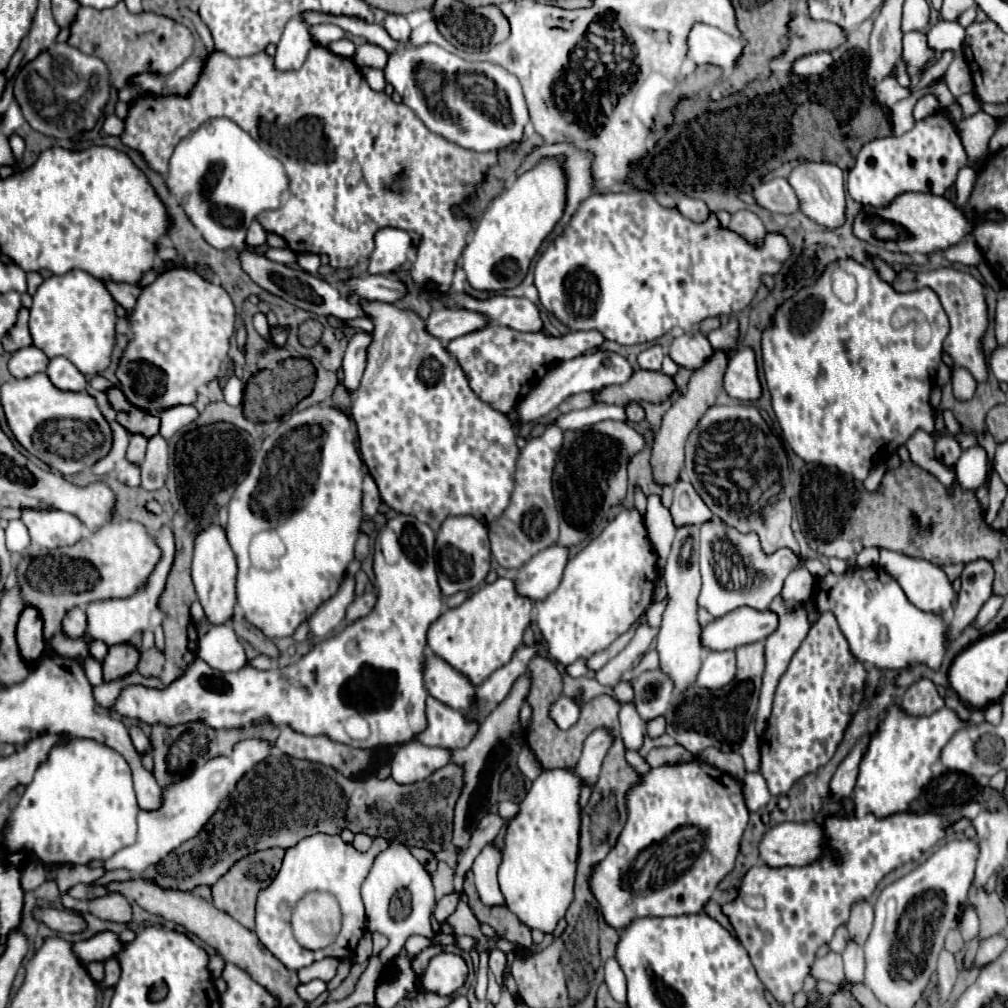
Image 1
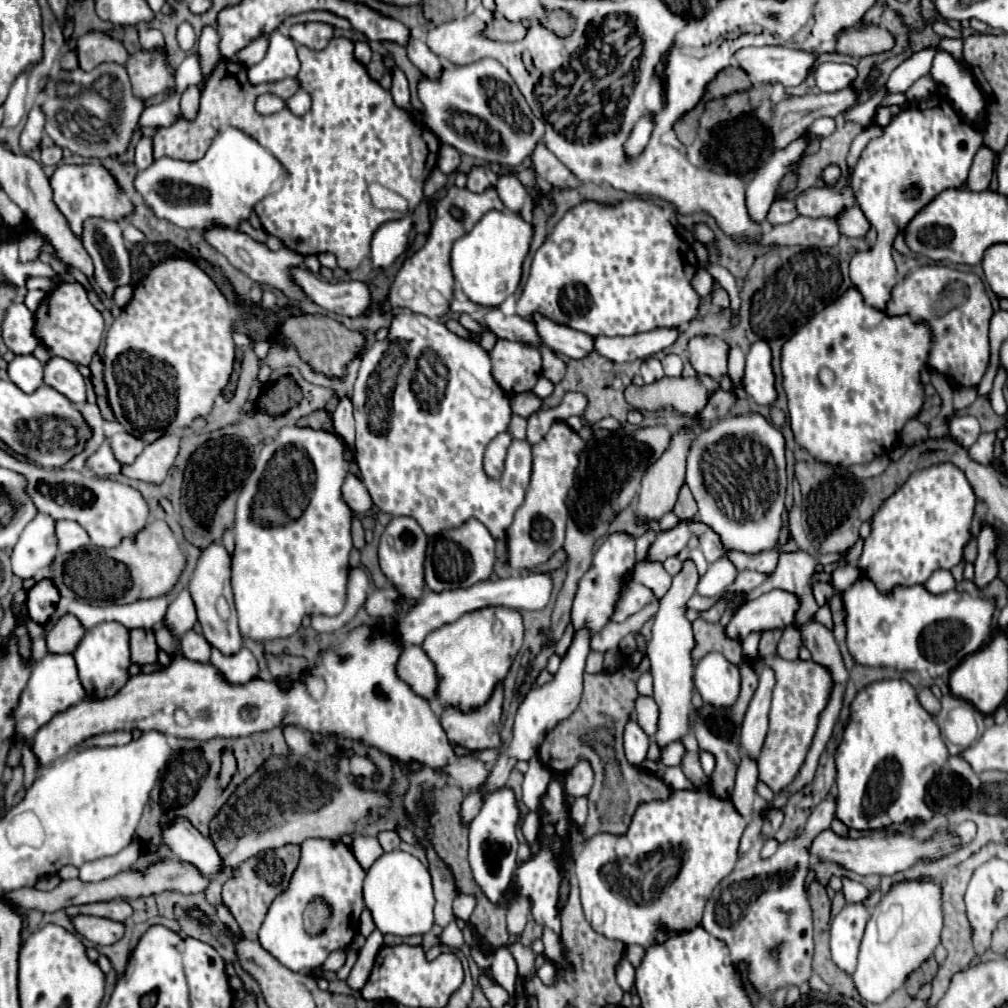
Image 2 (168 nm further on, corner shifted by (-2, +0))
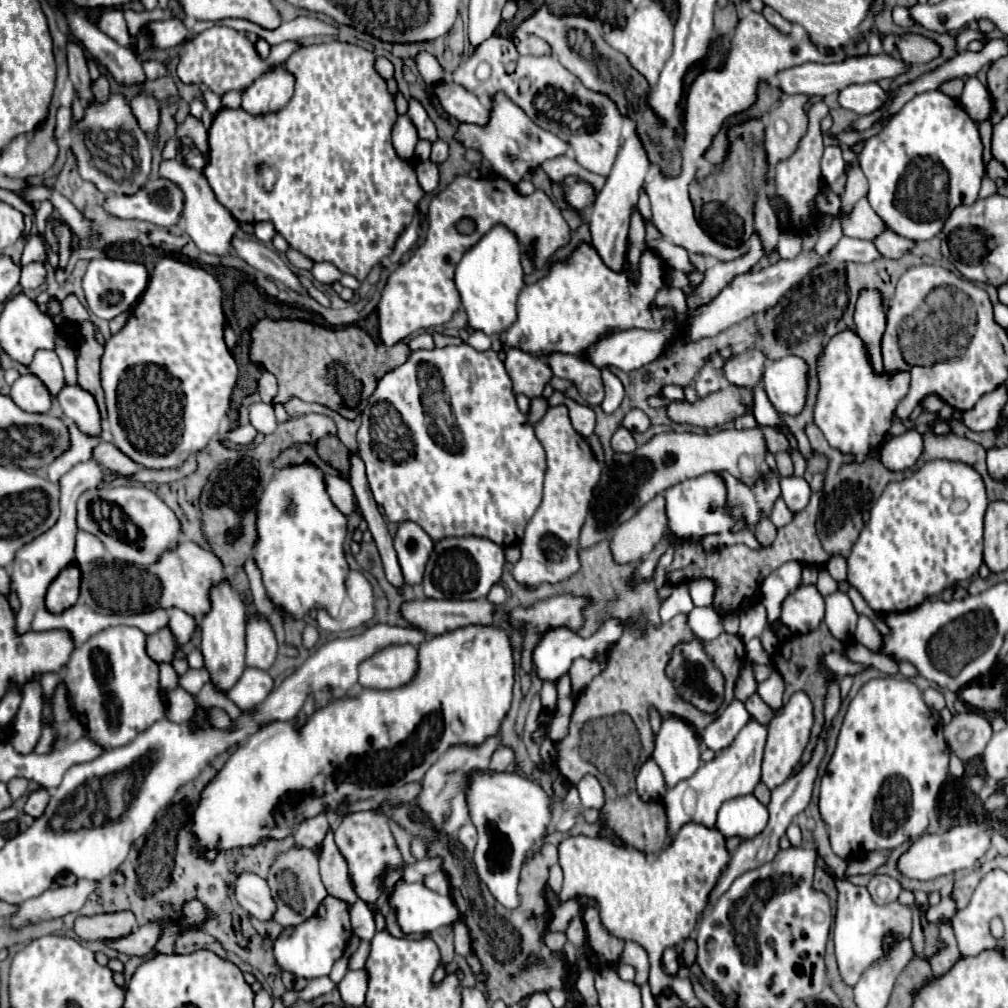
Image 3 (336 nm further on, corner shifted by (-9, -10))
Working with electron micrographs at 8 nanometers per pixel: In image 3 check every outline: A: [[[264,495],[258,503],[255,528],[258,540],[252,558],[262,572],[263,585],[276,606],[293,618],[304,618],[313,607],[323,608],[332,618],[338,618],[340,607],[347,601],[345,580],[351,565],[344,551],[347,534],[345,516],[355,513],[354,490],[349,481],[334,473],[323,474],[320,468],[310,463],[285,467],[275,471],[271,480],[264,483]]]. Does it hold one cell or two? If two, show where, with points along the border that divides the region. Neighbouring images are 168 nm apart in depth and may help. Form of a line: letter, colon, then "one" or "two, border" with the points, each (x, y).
A: two, border (324, 474), (323, 479), (327, 497), (345, 515)

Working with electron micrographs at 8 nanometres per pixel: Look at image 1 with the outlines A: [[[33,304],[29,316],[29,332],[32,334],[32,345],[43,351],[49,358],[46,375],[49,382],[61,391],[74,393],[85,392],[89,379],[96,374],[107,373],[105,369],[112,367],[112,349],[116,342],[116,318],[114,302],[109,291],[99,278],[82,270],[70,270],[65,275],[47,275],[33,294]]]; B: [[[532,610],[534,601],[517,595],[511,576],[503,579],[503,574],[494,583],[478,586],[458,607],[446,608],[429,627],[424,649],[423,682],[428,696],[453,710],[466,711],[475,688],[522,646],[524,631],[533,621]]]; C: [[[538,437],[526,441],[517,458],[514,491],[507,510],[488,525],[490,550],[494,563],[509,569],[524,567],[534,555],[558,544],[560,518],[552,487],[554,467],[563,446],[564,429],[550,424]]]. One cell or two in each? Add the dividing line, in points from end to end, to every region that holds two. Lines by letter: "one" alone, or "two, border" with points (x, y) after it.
A: two, border (50, 360), (54, 356), (64, 356), (88, 379)
B: two, border (427, 646), (434, 654), (440, 656), (458, 670), (475, 687)
C: one

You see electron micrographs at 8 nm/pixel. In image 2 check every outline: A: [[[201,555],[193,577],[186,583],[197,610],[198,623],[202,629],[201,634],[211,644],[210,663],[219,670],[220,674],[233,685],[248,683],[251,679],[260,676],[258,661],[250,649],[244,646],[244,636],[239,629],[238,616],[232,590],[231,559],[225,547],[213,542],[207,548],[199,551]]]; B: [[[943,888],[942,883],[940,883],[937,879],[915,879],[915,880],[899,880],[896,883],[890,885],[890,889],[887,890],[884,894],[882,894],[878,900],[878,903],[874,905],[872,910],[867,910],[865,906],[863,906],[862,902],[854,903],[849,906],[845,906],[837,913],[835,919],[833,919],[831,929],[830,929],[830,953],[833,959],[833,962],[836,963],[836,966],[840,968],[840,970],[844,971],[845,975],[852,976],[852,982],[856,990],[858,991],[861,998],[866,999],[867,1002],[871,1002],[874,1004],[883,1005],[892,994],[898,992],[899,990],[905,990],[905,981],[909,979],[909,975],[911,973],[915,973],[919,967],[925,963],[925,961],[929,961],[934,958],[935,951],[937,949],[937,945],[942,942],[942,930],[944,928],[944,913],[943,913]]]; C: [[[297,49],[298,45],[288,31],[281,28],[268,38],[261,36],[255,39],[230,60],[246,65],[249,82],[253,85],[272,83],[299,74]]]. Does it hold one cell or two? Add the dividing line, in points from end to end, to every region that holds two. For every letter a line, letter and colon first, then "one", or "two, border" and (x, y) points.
A: two, border (244, 646), (233, 654), (225, 654), (218, 648), (212, 648)
B: two, border (870, 910), (857, 950), (857, 963), (851, 974)
C: two, border (268, 38), (267, 50), (263, 57), (255, 64), (247, 67)

